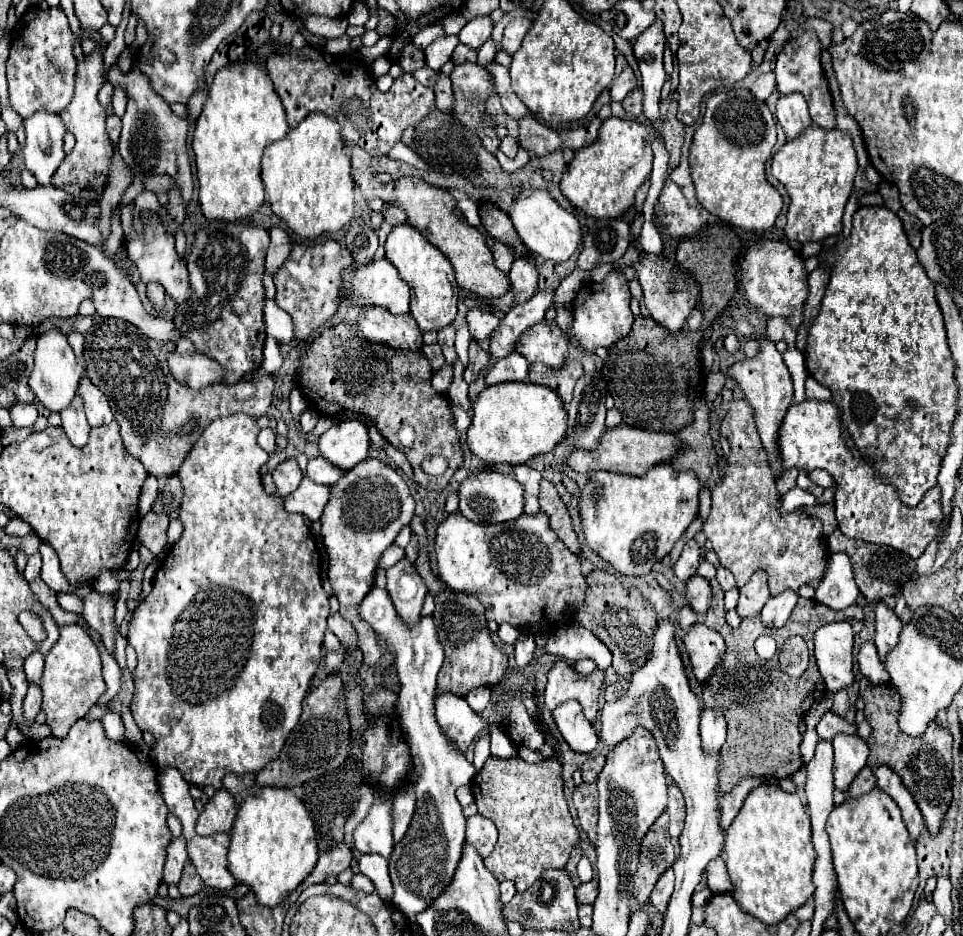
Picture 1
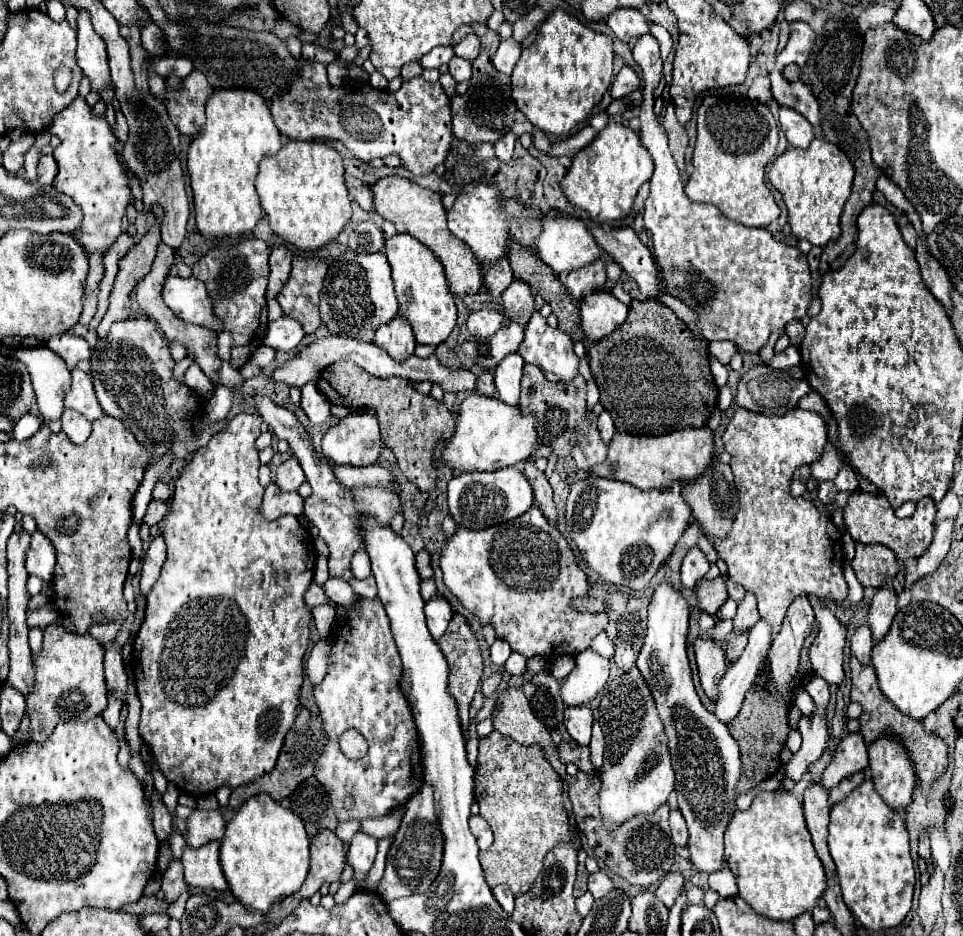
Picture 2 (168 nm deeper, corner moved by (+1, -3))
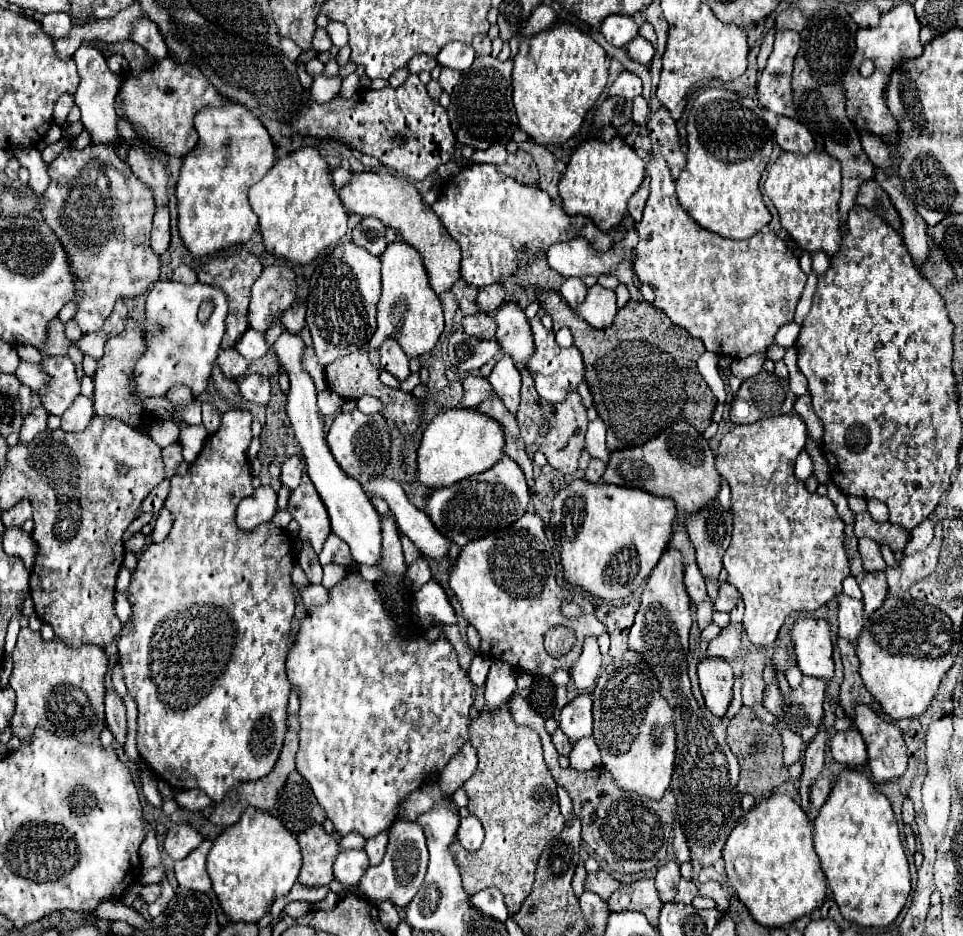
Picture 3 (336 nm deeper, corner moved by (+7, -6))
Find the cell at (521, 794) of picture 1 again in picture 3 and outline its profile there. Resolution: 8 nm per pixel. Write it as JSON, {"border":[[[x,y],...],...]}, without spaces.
{"border":[[[508,705],[500,707],[492,715],[482,711],[480,717],[476,721],[472,721],[468,727],[468,741],[478,751],[478,767],[476,767],[474,775],[464,783],[464,789],[468,795],[468,809],[484,825],[486,839],[484,839],[484,845],[480,851],[454,853],[454,857],[460,863],[464,889],[470,895],[474,895],[476,891],[482,891],[486,887],[496,887],[504,893],[508,911],[510,911],[510,915],[514,915],[520,909],[522,901],[530,895],[532,881],[534,881],[534,869],[536,869],[536,863],[538,863],[538,857],[540,857],[544,845],[550,839],[554,839],[564,827],[564,819],[558,809],[556,781],[544,763],[542,743],[540,743],[538,733],[534,729],[516,727],[512,723]]]}

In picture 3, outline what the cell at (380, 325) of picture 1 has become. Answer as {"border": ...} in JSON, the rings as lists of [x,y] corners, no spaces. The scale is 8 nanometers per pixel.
{"border":[[[386,339],[382,343],[382,347],[378,349],[380,353],[380,363],[382,363],[382,369],[392,373],[396,379],[404,381],[408,375],[410,375],[410,369],[408,369],[408,357],[404,355],[400,343],[396,343],[396,339]]]}

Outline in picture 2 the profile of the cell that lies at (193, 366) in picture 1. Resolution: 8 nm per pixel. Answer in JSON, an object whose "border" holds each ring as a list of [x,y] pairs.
{"border":[[[224,362],[222,372],[220,372],[220,384],[228,386],[228,388],[238,388],[244,384],[244,378],[242,378],[240,370],[234,370],[228,362]]]}

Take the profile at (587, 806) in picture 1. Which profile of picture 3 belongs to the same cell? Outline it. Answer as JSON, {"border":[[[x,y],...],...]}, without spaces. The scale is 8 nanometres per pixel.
{"border":[[[514,693],[510,699],[510,713],[516,725],[532,727],[540,735],[544,747],[544,761],[556,783],[568,791],[574,803],[574,813],[582,821],[582,841],[588,847],[592,847],[608,863],[612,871],[622,875],[652,873],[654,869],[660,867],[660,863],[666,863],[666,847],[672,833],[672,821],[676,811],[676,801],[670,789],[664,793],[660,801],[652,801],[622,791],[614,783],[610,773],[604,771],[604,767],[594,767],[590,771],[576,771],[572,767],[562,769],[558,765],[558,753],[552,745],[552,739],[544,729],[544,719],[536,715],[518,693]]]}

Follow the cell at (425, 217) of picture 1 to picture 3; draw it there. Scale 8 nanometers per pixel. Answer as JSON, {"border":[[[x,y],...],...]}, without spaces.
{"border":[[[352,173],[350,183],[338,195],[348,213],[380,219],[386,227],[392,227],[408,245],[418,249],[430,277],[430,287],[436,291],[436,295],[450,291],[460,279],[462,255],[458,243],[448,235],[432,207],[422,201],[422,195],[410,181],[392,173]]]}

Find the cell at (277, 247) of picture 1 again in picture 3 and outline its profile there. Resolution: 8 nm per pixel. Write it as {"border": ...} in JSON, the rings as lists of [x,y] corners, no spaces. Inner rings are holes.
{"border":[[[268,265],[252,285],[252,301],[248,323],[256,331],[266,331],[268,325],[292,305],[296,297],[296,275],[288,265]],[[272,319],[272,321],[266,321]]]}

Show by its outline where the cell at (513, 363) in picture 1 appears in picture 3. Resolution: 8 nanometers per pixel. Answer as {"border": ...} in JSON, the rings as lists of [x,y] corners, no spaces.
{"border":[[[502,355],[498,359],[488,381],[490,381],[494,393],[504,401],[508,411],[516,413],[518,403],[520,403],[520,371],[512,363],[512,359],[508,359],[508,355]]]}

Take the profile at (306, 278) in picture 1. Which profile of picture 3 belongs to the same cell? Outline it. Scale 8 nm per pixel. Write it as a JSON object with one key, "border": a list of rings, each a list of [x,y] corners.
{"border":[[[296,299],[296,301],[292,303],[292,307],[288,307],[288,311],[284,313],[284,317],[280,317],[280,321],[282,321],[282,325],[286,327],[286,331],[290,331],[290,333],[300,333],[302,327],[306,325],[304,315],[306,315],[304,301],[302,301],[302,299]]]}

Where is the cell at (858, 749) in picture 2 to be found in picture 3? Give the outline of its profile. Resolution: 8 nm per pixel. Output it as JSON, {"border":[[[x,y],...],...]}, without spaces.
{"border":[[[856,729],[836,733],[832,737],[830,749],[832,749],[832,757],[836,763],[848,765],[848,767],[858,767],[866,763],[866,745],[862,741],[860,731]]]}

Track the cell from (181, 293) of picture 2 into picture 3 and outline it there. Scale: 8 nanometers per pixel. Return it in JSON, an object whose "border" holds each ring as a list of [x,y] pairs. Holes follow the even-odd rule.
{"border":[[[156,281],[146,301],[146,353],[140,357],[134,369],[136,395],[138,397],[162,397],[172,385],[188,385],[194,395],[200,395],[210,379],[212,365],[220,353],[220,341],[224,337],[224,319],[228,303],[222,289],[212,285],[184,285],[176,281]],[[202,301],[214,303],[214,313],[208,323],[198,323],[196,313]]]}

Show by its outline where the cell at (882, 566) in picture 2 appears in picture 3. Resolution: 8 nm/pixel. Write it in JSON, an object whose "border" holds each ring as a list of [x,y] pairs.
{"border":[[[862,537],[862,539],[858,541],[858,551],[860,551],[860,557],[862,557],[864,573],[886,571],[886,563],[884,563],[882,553],[880,553],[880,543],[876,543],[874,539]]]}

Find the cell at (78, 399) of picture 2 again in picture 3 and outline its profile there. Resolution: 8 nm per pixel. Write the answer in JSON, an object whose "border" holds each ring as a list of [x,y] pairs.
{"border":[[[44,357],[44,369],[52,375],[52,383],[48,389],[40,391],[40,399],[44,407],[52,413],[62,417],[70,403],[76,401],[80,395],[80,379],[76,377],[76,367],[70,357]]]}

